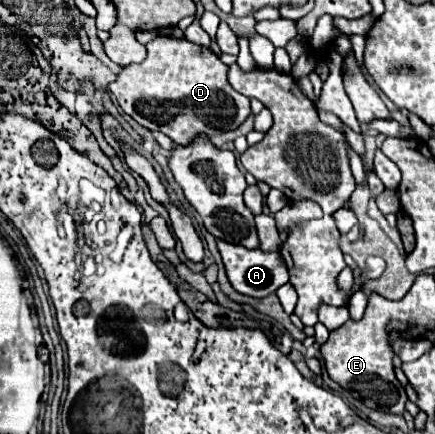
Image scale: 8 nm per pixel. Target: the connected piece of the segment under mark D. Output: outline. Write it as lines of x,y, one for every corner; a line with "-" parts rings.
157,36
147,44
147,58
141,64
131,64
123,68
115,82
109,84
111,94
117,98
123,112
127,112
135,122
149,130
157,130
167,134
175,144
189,144
195,134
215,136
227,130
235,130
243,124
243,120
251,114
249,98
231,88
227,80
229,66
219,60
209,48
197,46
185,38
175,40
169,36

